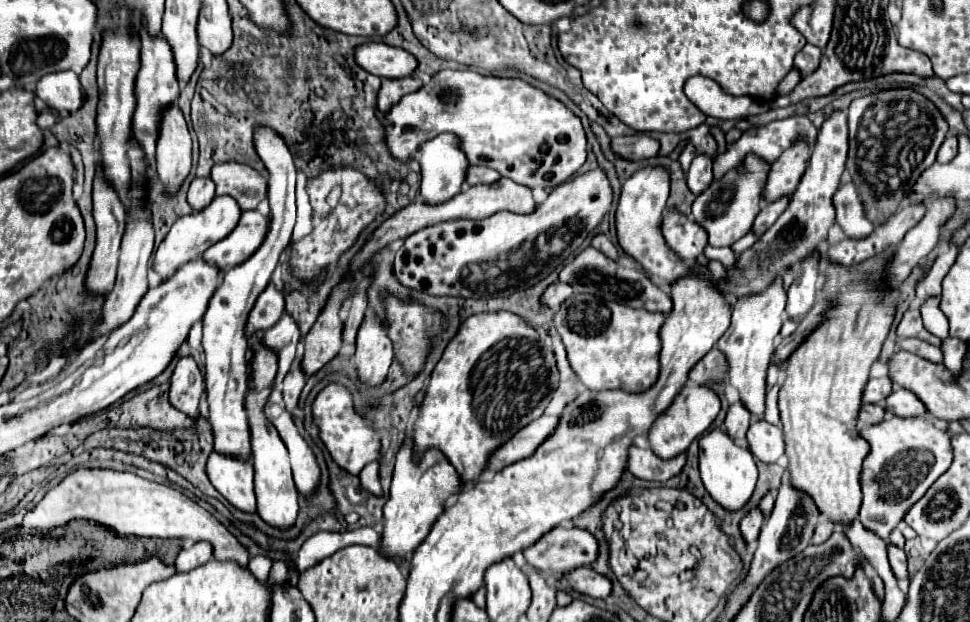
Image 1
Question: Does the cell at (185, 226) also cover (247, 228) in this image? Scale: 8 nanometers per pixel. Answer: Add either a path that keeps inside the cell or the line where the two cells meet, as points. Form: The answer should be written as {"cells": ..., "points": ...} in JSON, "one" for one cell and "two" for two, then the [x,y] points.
{"cells":"two","points":[[200,257],[211,246],[220,242],[223,238],[227,238],[233,232],[235,226],[239,223],[242,211]]}

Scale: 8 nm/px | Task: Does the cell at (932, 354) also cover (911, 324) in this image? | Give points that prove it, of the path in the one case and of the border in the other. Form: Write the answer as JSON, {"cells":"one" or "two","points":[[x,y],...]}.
{"cells":"two","points":[[898,345],[903,340],[909,338],[918,338],[919,340],[924,340],[925,342],[928,342],[929,344],[932,344],[933,346],[940,348]]}

